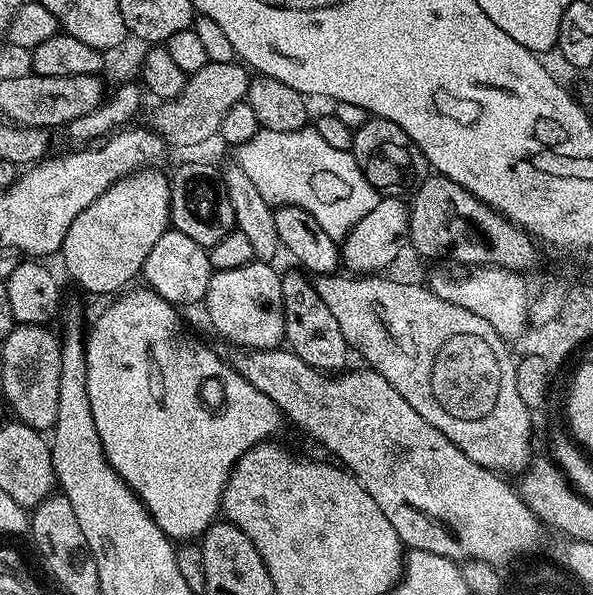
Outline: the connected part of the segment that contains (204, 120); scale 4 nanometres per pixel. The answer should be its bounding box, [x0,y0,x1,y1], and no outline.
[151,60,250,146]

